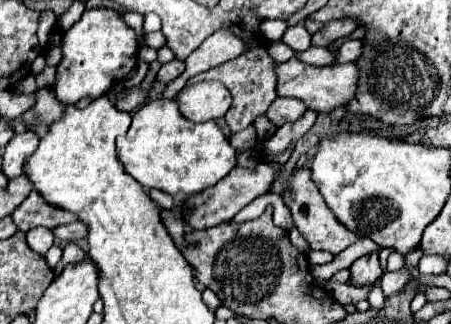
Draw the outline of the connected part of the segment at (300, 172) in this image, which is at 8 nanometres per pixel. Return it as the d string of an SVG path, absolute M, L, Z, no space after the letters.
M307 166L293 168L293 172L289 174L289 178L285 182L285 190L281 196L283 196L285 206L291 210L295 228L303 234L303 238L309 242L309 246L313 250L327 250L331 254L339 254L341 250L345 250L347 246L351 246L357 240L357 236L353 232L349 232L343 224L339 224L339 220L335 220L333 212L327 208L321 192L319 192L319 188L311 180L311 170Z

